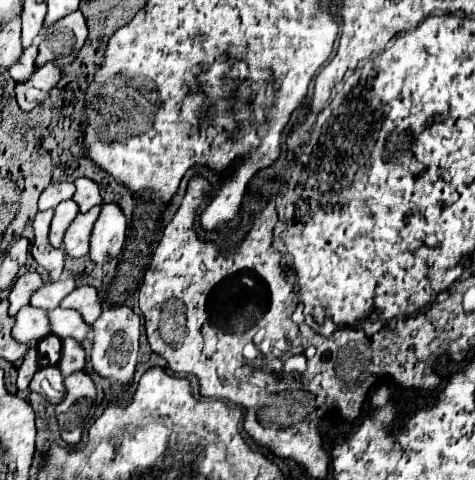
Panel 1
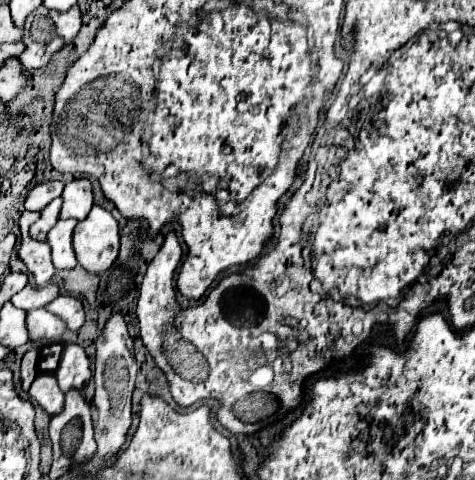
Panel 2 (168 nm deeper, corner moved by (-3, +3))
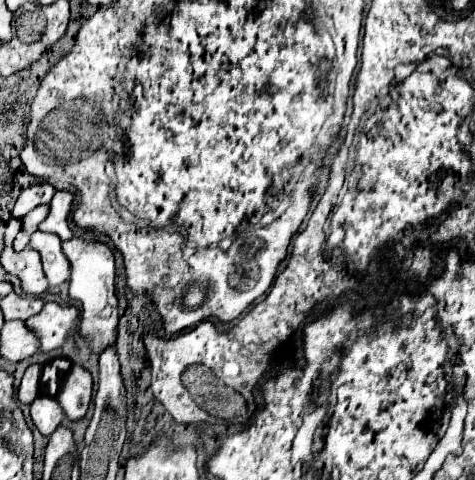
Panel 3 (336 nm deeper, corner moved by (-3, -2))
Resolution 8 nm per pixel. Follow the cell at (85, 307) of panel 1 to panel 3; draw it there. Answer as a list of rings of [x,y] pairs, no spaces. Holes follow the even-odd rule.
[[[45,303],[41,313],[25,321],[25,327],[37,335],[39,351],[49,353],[63,345],[75,319],[77,319],[75,307],[61,307],[57,303]]]

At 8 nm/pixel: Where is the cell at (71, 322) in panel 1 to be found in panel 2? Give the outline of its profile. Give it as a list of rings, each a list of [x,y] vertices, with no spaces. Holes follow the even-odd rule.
[[[43,308],[29,312],[27,326],[31,330],[31,340],[33,342],[37,342],[37,340],[59,342],[59,338],[67,332],[67,324],[59,316],[51,314]]]

